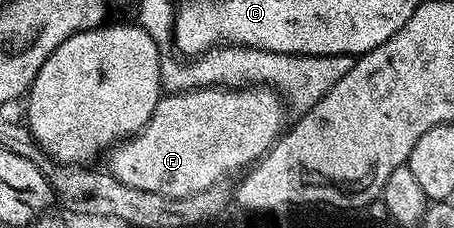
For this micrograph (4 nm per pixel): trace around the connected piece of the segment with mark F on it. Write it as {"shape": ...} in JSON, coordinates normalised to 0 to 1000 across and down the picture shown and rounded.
{"shape":[[[443,382],[377,404],[348,443],[335,518],[306,579],[240,654],[238,750],[273,816],[403,877],[487,811],[496,772],[575,702],[621,592],[630,509],[621,425],[597,382]]]}

